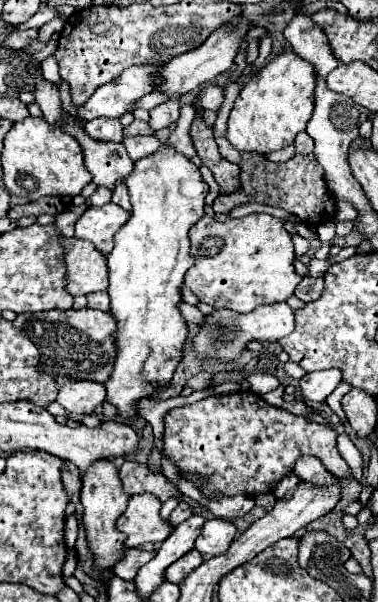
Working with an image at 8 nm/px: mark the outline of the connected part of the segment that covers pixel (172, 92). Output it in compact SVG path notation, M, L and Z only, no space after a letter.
M246 17L240 19L240 23L234 27L232 23L226 23L222 25L220 29L216 29L200 47L196 47L194 51L188 51L188 53L182 53L178 57L174 57L170 63L166 63L162 67L162 79L166 83L158 85L156 91L164 91L170 99L172 97L182 97L184 93L204 85L206 81L218 77L220 73L228 71L232 65L234 65L234 57L238 55L238 49L242 47L242 41L244 41L244 35L250 31L252 27L252 21L248 21Z

